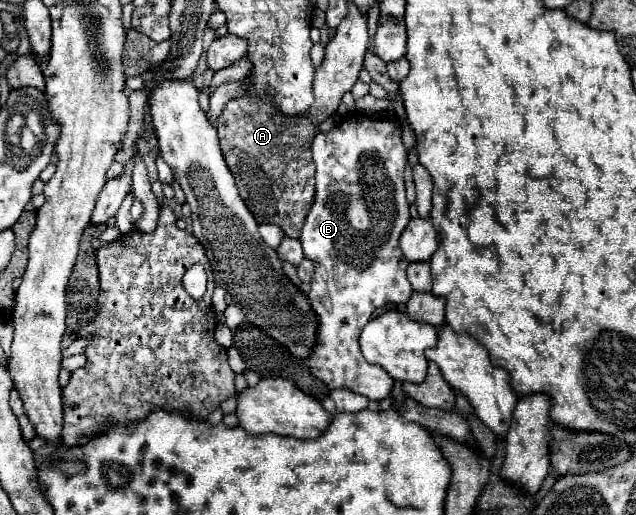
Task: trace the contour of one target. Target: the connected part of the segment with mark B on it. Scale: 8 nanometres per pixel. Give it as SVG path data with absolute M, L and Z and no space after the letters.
M345 118L339 126L335 126L333 130L329 132L317 132L315 134L315 140L313 140L313 162L317 166L317 172L315 172L315 180L317 180L317 188L315 188L315 202L305 218L305 224L303 224L303 230L301 230L301 244L303 244L303 254L305 258L309 258L315 266L313 270L313 278L311 278L311 284L309 284L309 292L307 292L307 298L311 302L311 308L315 308L315 314L319 318L319 342L315 342L315 350L311 350L311 358L309 358L309 370L315 378L323 380L325 386L329 390L335 390L335 388L347 388L355 394L361 394L361 396L367 396L369 400L383 400L391 388L393 388L393 378L379 366L375 364L369 364L361 350L359 350L359 334L363 330L363 326L371 320L373 312L385 304L401 304L401 302L407 302L409 296L413 294L413 288L407 280L407 266L409 266L409 260L401 254L399 250L399 236L401 232L405 230L407 222L411 220L409 216L409 202L405 198L405 184L403 184L403 170L405 170L405 164L407 164L407 154L405 154L405 148L403 148L403 142L401 142L401 126L397 124L397 120L371 120L371 118Z

